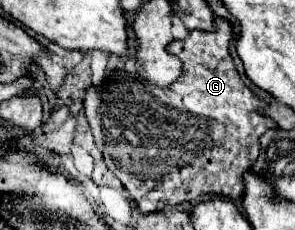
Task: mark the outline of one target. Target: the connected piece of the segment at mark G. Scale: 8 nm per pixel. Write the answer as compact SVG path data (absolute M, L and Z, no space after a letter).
M214 17L214 31L190 31L190 35L180 41L180 39L174 39L168 43L168 51L172 55L176 55L180 61L182 61L182 75L176 79L176 83L168 85L168 89L160 89L160 87L154 87L150 85L148 81L144 81L144 77L136 75L136 73L126 73L126 71L114 71L110 73L100 85L92 85L92 89L88 89L88 93L84 95L84 115L90 123L90 129L92 129L92 135L94 135L94 143L96 147L100 149L100 153L104 155L104 161L106 161L106 167L122 181L122 185L128 189L130 193L130 199L138 205L138 211L140 213L152 213L152 211L158 211L158 209L164 209L168 205L180 205L180 203L192 203L196 201L200 195L226 195L230 199L240 199L242 197L242 191L244 191L244 183L242 183L242 173L246 169L250 169L258 157L258 151L260 151L260 135L266 131L266 129L274 129L276 123L258 113L260 109L264 109L264 101L258 99L246 85L244 81L240 79L236 67L234 67L234 61L230 57L230 39L232 39L232 25L228 21L224 21L222 17Z

